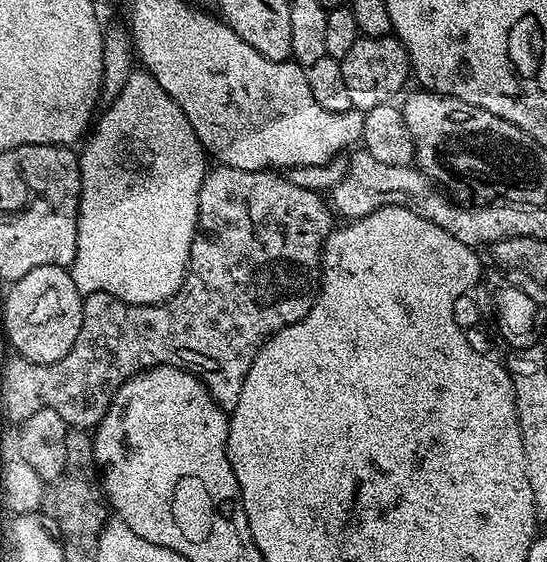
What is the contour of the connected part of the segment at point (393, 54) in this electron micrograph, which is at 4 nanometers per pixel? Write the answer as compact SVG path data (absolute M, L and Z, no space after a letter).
M393 35L388 37L358 36L356 43L352 43L352 48L348 50L348 55L344 55L341 63L342 70L344 71L344 83L348 86L348 95L352 99L354 108L359 111L391 104L395 100L394 96L398 92L401 94L407 88L407 86L405 87L406 80L411 80L412 77L412 66L408 51L405 45Z

